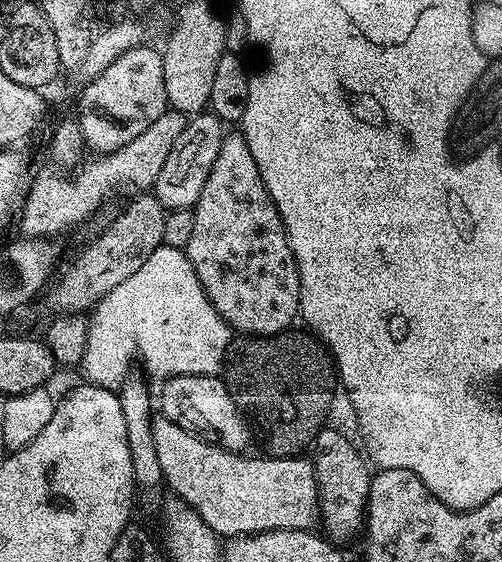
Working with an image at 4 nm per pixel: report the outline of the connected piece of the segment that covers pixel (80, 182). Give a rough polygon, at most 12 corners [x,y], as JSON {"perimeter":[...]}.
{"perimeter":[[168,109],[70,177],[37,176],[27,237],[63,235],[118,195],[150,192],[188,116]]}

